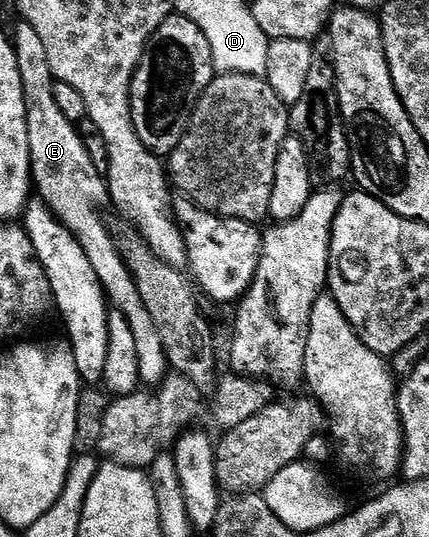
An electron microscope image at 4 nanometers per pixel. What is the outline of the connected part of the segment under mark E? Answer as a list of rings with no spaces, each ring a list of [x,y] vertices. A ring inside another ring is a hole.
[[[20,30],[20,50],[16,53],[16,59],[24,85],[24,99],[28,105],[27,128],[33,185],[40,194],[39,199],[76,236],[111,305],[130,324],[130,332],[134,332],[134,348],[138,348],[140,381],[145,387],[155,387],[163,383],[169,373],[168,357],[164,351],[162,336],[158,336],[158,328],[154,328],[154,320],[150,320],[150,312],[146,304],[142,304],[136,281],[128,282],[132,273],[125,264],[121,247],[112,238],[103,216],[100,215],[99,204],[106,202],[108,198],[107,183],[101,175],[99,177],[96,174],[94,160],[76,130],[78,128],[75,123],[68,120],[55,104],[52,91],[54,79],[47,62],[46,48],[38,32]]]

